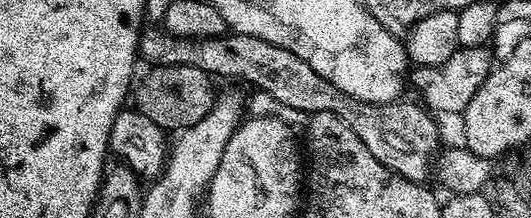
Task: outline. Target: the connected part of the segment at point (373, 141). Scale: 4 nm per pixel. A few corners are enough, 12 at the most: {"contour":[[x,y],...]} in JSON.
{"contour":[[139,35],[151,67],[240,77],[304,115],[337,115],[377,163],[432,176],[436,118],[418,100],[365,103],[253,35]]}

